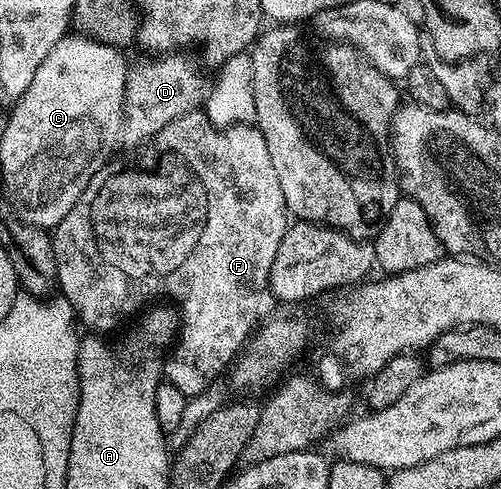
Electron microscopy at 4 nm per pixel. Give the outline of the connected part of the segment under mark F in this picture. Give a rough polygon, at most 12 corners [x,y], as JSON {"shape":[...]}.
{"shape":[[170,122],[53,229],[113,331],[181,315],[201,394],[256,331],[289,213],[258,127]]}

